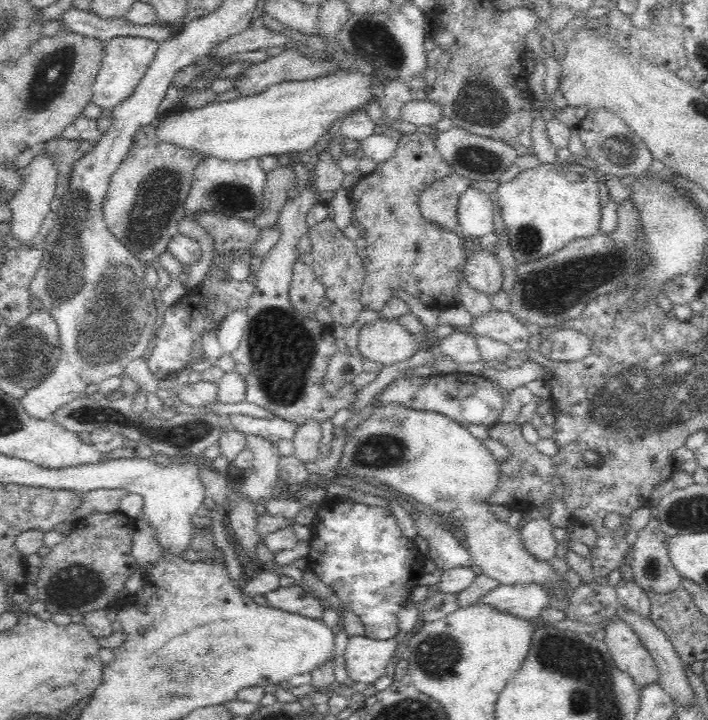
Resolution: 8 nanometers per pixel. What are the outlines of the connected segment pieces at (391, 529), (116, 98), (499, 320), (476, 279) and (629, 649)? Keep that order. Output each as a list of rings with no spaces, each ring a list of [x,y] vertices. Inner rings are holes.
[[[325,499],[316,511],[316,527],[308,540],[307,568],[340,599],[350,612],[354,612],[364,625],[364,636],[374,640],[390,640],[399,631],[397,614],[407,604],[411,592],[418,587],[423,575],[425,555],[416,548],[412,539],[406,538],[397,524],[392,509],[367,506],[364,503]]]
[[[123,35],[103,42],[103,56],[91,94],[91,103],[100,110],[112,111],[126,101],[138,86],[150,64],[154,62],[159,45],[148,38]]]
[[[495,308],[478,318],[473,318],[469,331],[476,337],[487,336],[504,342],[513,354],[524,353],[531,337],[526,325],[514,314]]]
[[[471,238],[474,254],[463,268],[463,278],[472,289],[490,297],[500,292],[502,284],[502,269],[496,261],[495,254],[484,252],[478,238]]]
[[[613,620],[605,627],[608,652],[615,665],[633,678],[641,690],[644,686],[659,682],[655,660],[643,645],[641,638],[623,620]]]

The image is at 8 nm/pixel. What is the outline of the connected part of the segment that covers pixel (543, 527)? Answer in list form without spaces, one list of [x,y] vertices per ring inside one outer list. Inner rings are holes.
[[[532,518],[519,531],[522,544],[532,557],[552,562],[557,554],[558,541],[553,537],[554,528],[546,518]]]

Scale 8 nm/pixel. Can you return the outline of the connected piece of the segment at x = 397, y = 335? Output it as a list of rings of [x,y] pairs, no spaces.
[[[381,318],[360,326],[357,350],[368,360],[383,366],[408,360],[418,351],[418,347],[418,341],[414,339],[413,334],[410,334],[397,320]]]

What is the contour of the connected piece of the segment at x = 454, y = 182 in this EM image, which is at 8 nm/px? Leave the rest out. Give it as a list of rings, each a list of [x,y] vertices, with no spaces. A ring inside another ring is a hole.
[[[456,173],[433,182],[418,199],[421,215],[446,230],[456,230],[457,206],[461,194],[470,187],[470,182],[469,178]]]

